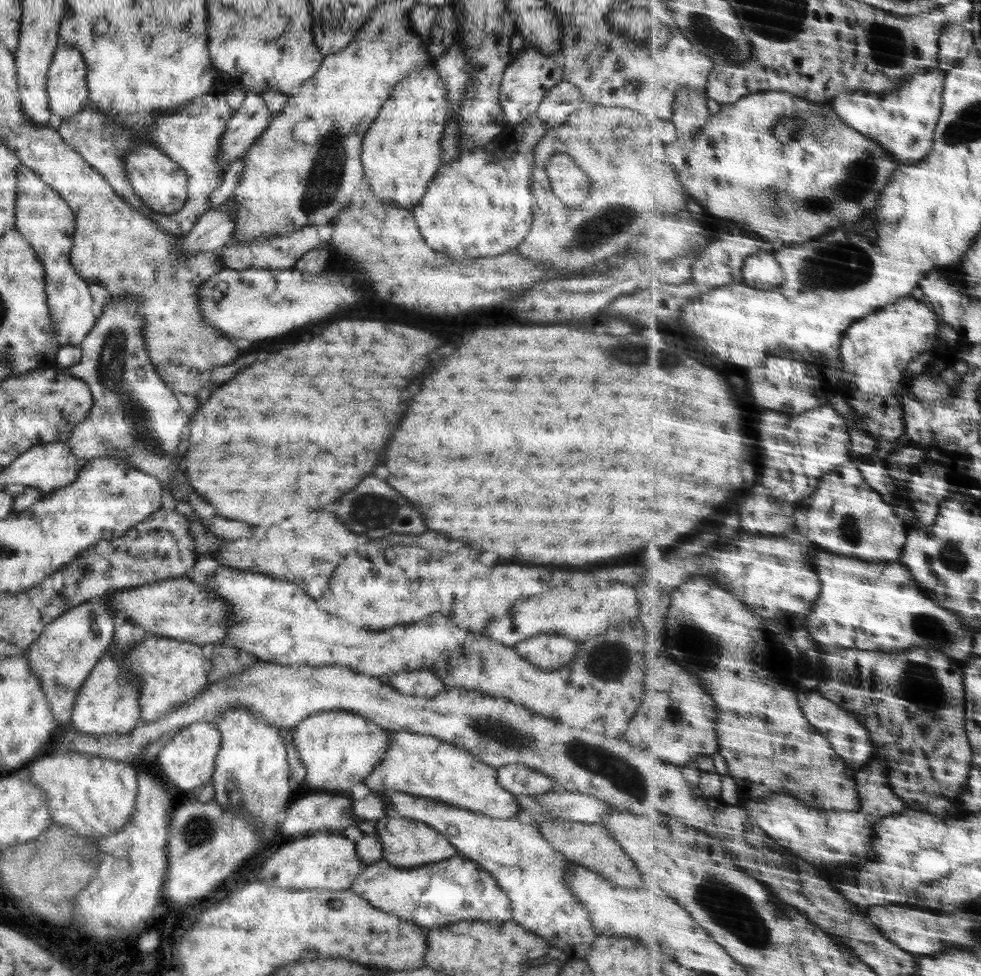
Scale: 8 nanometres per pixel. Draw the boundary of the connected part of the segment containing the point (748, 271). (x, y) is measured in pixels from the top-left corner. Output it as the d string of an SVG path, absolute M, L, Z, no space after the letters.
M763 252L747 257L743 267L744 283L756 292L772 291L784 284L785 271L777 262L773 252Z

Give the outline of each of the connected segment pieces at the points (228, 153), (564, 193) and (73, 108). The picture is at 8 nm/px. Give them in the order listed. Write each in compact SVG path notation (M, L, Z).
M245 92L244 99L227 120L220 138L220 175L229 162L242 158L253 141L263 132L271 113L263 99L255 93Z
M552 154L544 171L552 194L565 207L576 209L588 198L590 178L566 154Z
M59 43L45 75L45 92L54 123L67 120L86 104L84 62L79 51Z

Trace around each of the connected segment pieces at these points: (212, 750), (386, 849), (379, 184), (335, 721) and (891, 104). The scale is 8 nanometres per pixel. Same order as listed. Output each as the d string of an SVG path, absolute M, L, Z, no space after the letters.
M199 721L189 724L189 726L181 728L163 746L163 750L155 758L154 768L174 794L175 790L181 790L181 794L192 792L197 787L210 785L210 776L214 771L213 760L219 751L219 744L219 732L212 723Z
M383 815L375 821L375 828L375 834L377 834L381 843L381 858L393 867L419 867L421 864L437 863L439 860L451 859L457 854L444 836L418 820Z
M435 57L421 70L412 70L393 87L377 116L362 135L360 161L365 183L384 202L409 209L415 204L440 166L440 138L446 121L446 88L434 67Z
M319 711L303 720L291 730L291 744L297 750L306 770L305 779L310 782L312 792L349 792L355 784L362 782L381 763L387 749L387 731L373 724L372 720L347 711Z
M932 68L929 72L911 74L900 89L888 93L842 92L831 100L834 111L847 125L872 138L903 165L919 163L932 154L936 128L942 113L945 70Z

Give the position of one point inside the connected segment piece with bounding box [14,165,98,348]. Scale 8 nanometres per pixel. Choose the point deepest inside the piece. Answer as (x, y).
(43, 218)

